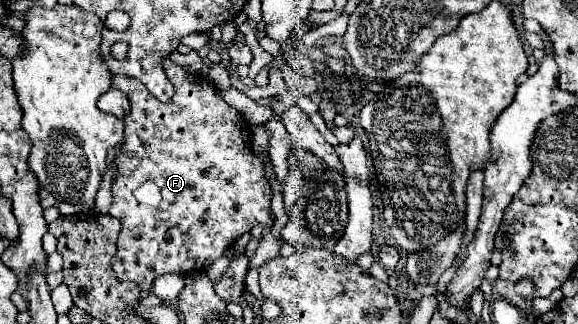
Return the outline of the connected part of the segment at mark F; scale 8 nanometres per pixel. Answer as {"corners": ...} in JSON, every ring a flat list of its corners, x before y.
{"corners":[[170,58,162,60,162,68,168,76,168,80,174,84,176,88,176,94,172,98,172,102,164,104,160,100,154,100,154,96,150,96,150,92,146,92,146,88,142,84,138,84,138,80,134,78,128,78,128,76,120,76,120,74,112,74,112,88,118,88,122,90,124,94,128,94,128,100,130,100,130,114,126,114,124,118,124,144,122,144,122,154,120,158,116,160,116,166,118,166,118,178,116,182,112,184,112,196,114,196,114,202,112,202,112,208,110,208,110,214,114,218,118,218,122,222,122,230,120,230,120,236,118,236,118,244,116,244,116,254,112,258,112,268,116,272,116,276,120,280,130,280,134,284,138,284,138,288,146,294,152,294,152,286,154,286,154,280,162,274,188,274,188,272,194,272,194,270,204,270,204,264,206,262,214,262,218,260,226,248,230,248,238,236,242,236,244,232,250,232,252,226,256,224,262,224,262,226,268,226,270,220,272,220,272,208,270,208,270,198,272,198,272,190,264,178,264,164,262,160,254,154,252,150,252,130,248,126,248,122,244,120,244,116,228,106,222,96,218,94,218,88,212,86,212,82,208,78,204,78,202,74,196,76,196,74,190,74,186,72,182,66,174,64]]}

